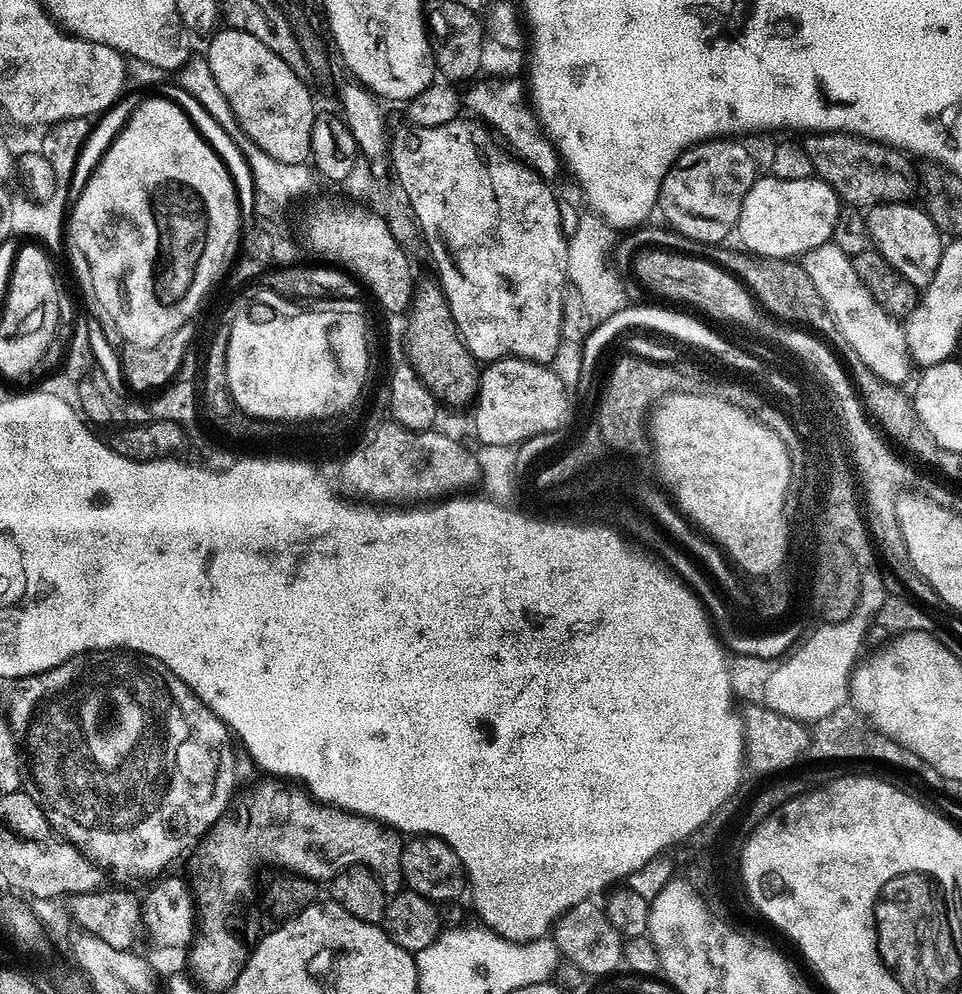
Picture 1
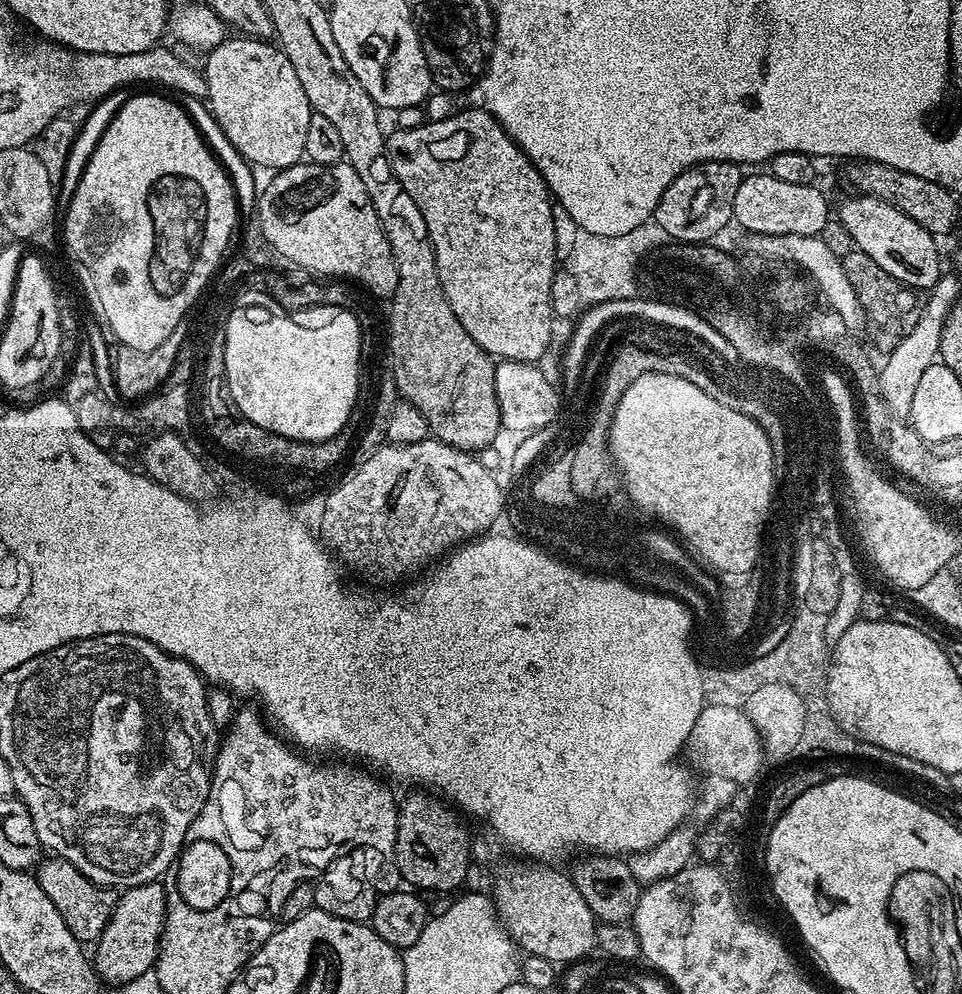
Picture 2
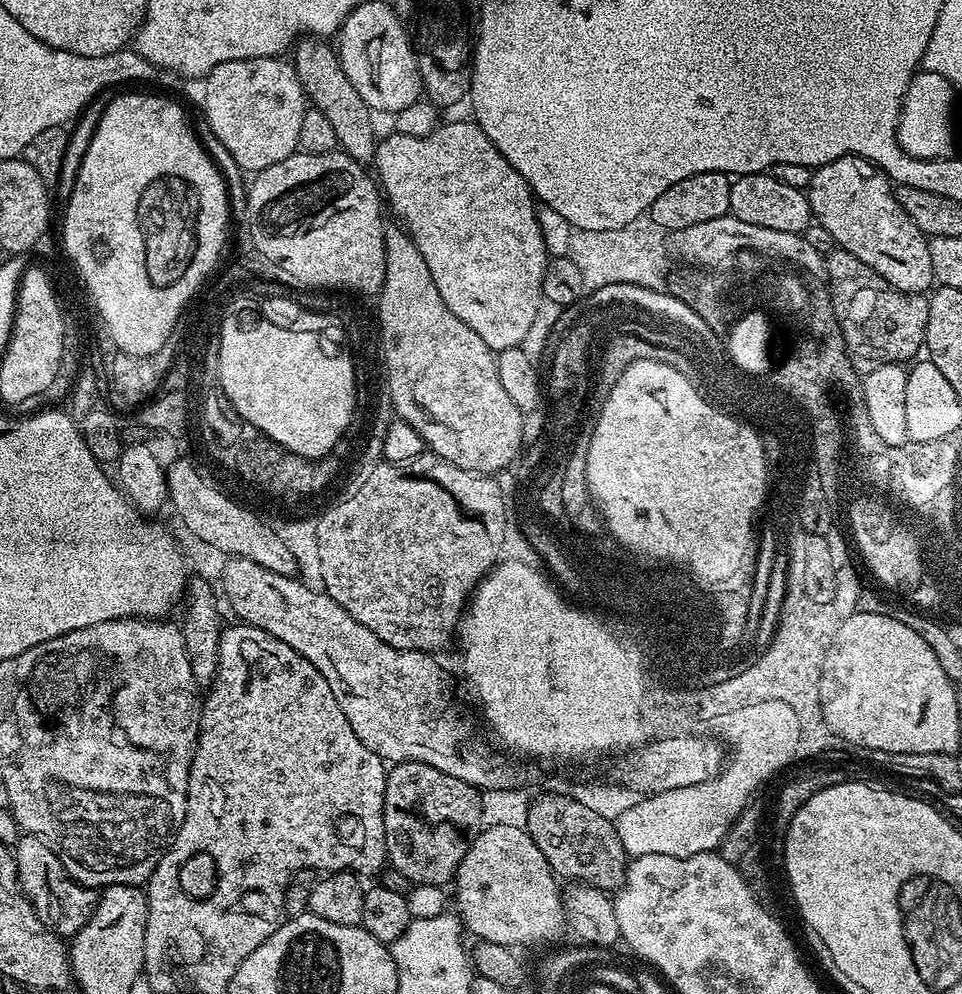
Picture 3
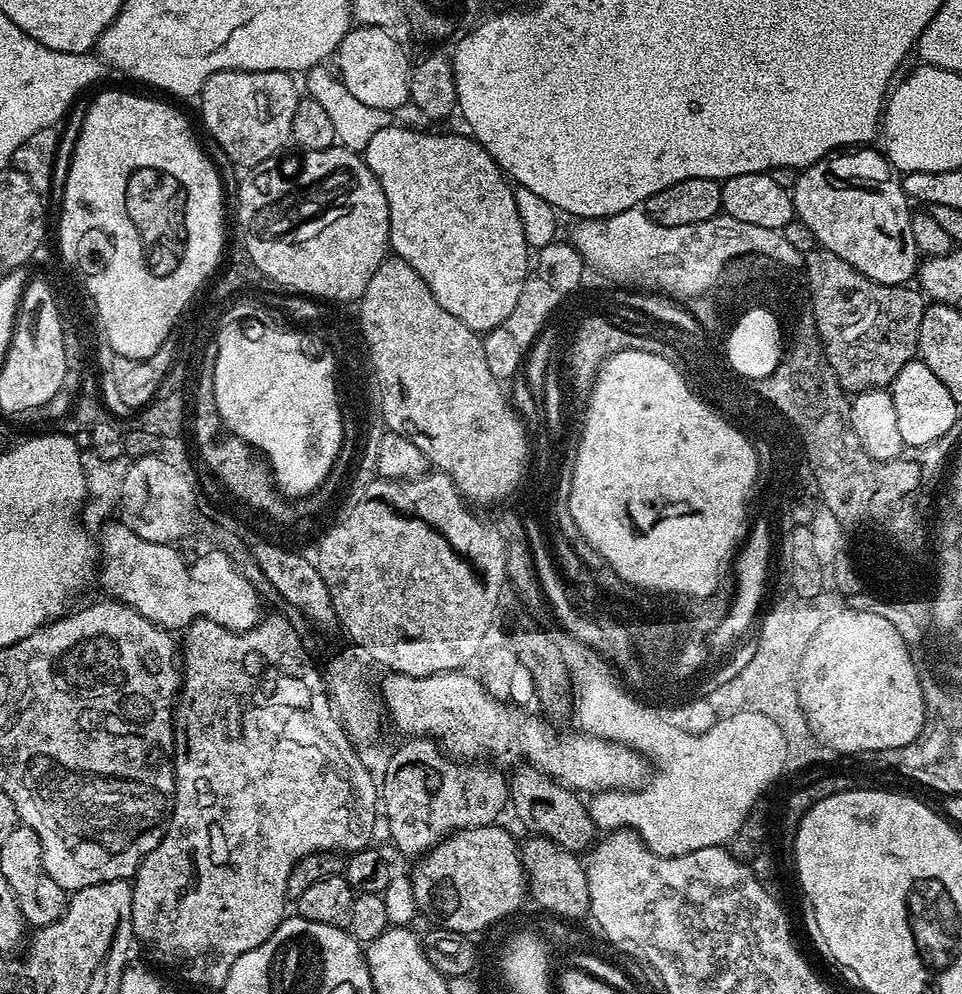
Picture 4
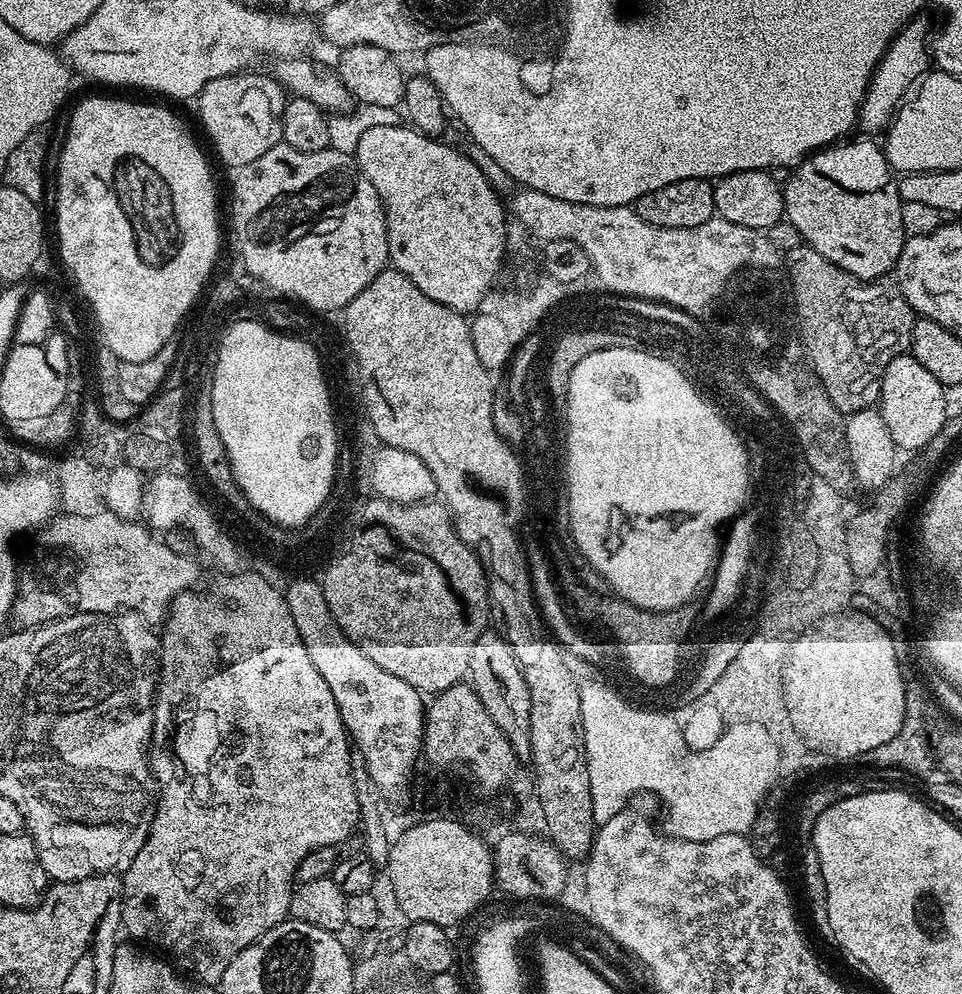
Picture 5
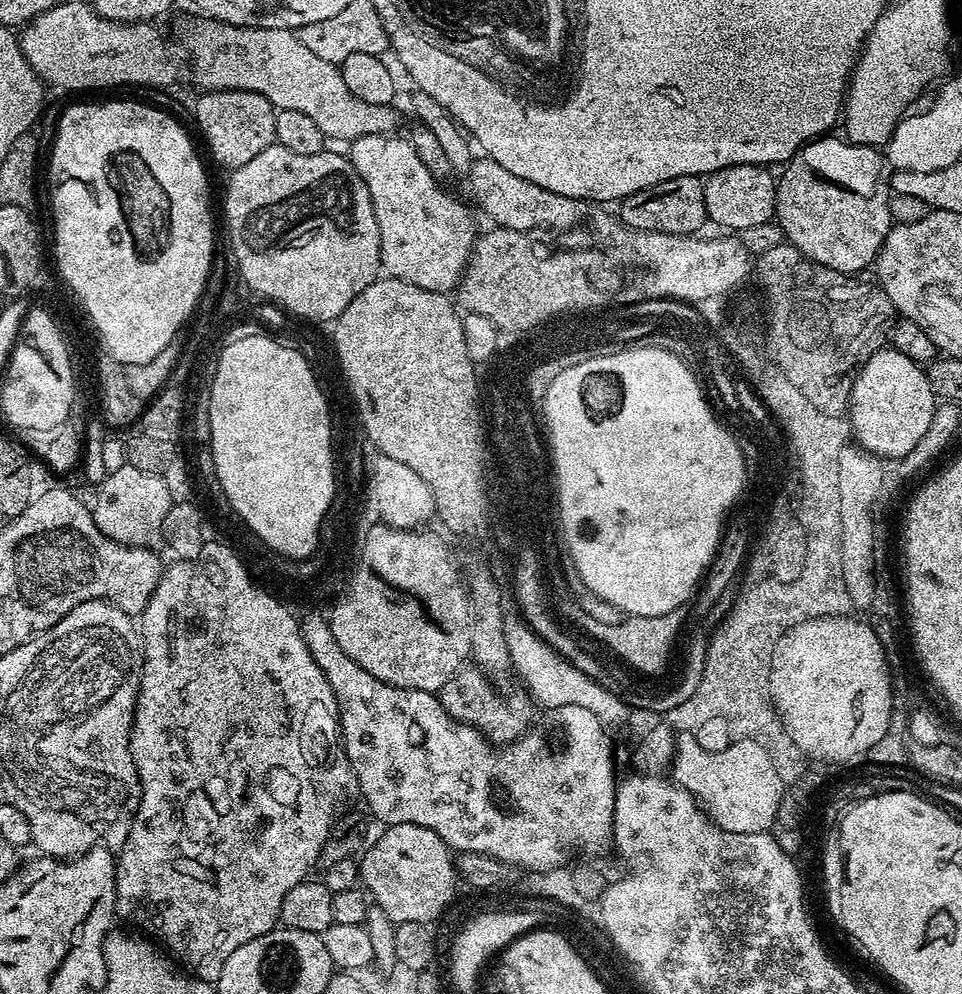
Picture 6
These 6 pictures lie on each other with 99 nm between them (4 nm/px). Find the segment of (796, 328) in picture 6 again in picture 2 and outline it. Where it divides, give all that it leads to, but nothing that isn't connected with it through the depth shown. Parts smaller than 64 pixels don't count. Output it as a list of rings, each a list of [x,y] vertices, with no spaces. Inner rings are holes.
[[[853,250],[843,256],[846,278],[850,278],[850,286],[854,286],[854,294],[858,294],[858,302],[864,311],[864,319],[876,331],[876,340],[884,347],[884,350],[891,350],[904,336],[906,329],[913,323],[918,312],[917,293],[909,288],[907,284],[901,284],[870,254]]]

